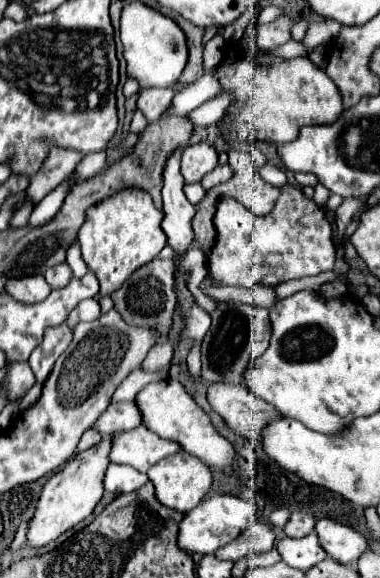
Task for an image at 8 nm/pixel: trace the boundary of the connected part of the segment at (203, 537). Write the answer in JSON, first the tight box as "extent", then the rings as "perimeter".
{"extent":[179,494,255,554],"perimeter":[[[217,494],[205,498],[197,508],[185,514],[179,524],[179,548],[189,554],[213,554],[217,548],[235,540],[241,532],[249,528],[249,522],[255,514],[253,500],[245,500],[233,494]]]}

